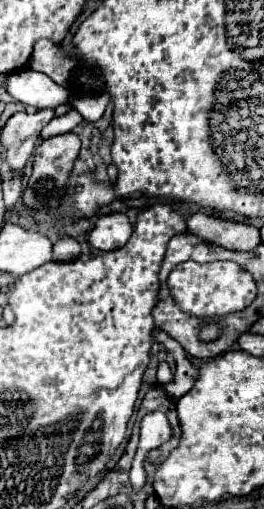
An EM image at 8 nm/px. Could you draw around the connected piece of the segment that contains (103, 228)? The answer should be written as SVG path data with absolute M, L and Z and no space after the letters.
M110 212L98 218L98 222L94 224L94 228L90 230L90 244L96 250L102 252L110 252L120 248L124 242L128 242L132 234L132 226L126 218L126 214L122 212Z

